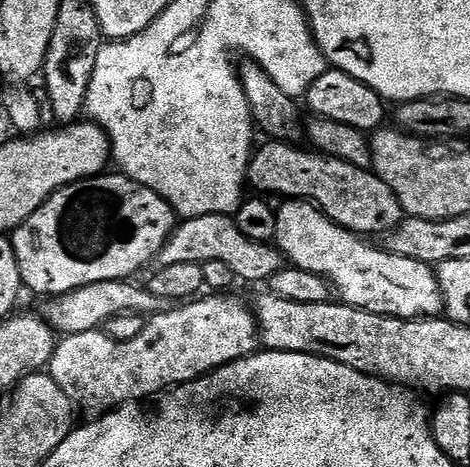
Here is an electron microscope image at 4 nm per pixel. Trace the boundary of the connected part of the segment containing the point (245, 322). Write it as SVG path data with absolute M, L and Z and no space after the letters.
M202 296L168 308L162 314L155 314L143 325L136 340L117 342L101 329L67 334L55 345L48 373L56 380L56 384L60 384L64 396L68 396L75 407L98 410L94 412L109 412L123 406L125 402L150 400L173 387L184 386L230 362L249 358L259 349L260 338L256 333L253 309L247 303L245 306L238 298L226 297L230 296Z

